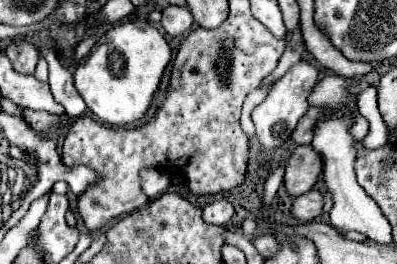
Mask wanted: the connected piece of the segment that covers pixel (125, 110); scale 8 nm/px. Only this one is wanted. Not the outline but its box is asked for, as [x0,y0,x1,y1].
[75,19,171,125]

